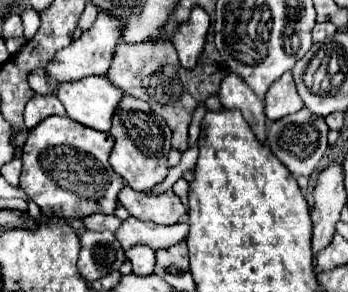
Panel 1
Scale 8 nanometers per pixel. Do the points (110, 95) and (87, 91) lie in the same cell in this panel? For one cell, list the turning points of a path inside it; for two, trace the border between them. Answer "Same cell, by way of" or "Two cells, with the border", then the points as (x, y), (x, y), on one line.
Same cell, by way of (99, 91)

